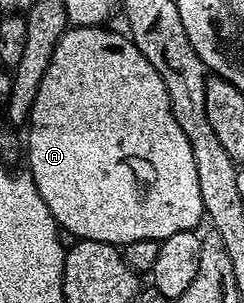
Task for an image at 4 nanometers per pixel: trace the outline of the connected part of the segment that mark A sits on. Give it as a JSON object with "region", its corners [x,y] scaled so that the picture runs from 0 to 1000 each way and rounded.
{"region":[[[295,89],[234,142],[221,195],[205,195],[205,221],[189,221],[189,248],[172,248],[172,274],[139,327],[131,376],[107,403],[107,429],[115,426],[111,568],[139,591],[139,617],[156,617],[156,644],[172,644],[172,670],[205,683],[205,710],[221,710],[230,739],[266,772],[299,769],[299,785],[332,795],[414,795],[480,815],[529,809],[566,789],[664,799],[697,776],[730,776],[766,756],[799,759],[803,739],[840,726],[811,630],[811,551],[795,551],[795,498],[779,498],[779,459],[746,446],[746,419],[730,419],[730,393],[713,393],[697,314],[680,300],[680,274],[664,274],[664,248],[648,248],[648,234],[615,221],[615,195],[598,195],[598,182],[566,168],[537,119],[504,106],[500,112],[471,109],[467,99],[443,92]]]}

